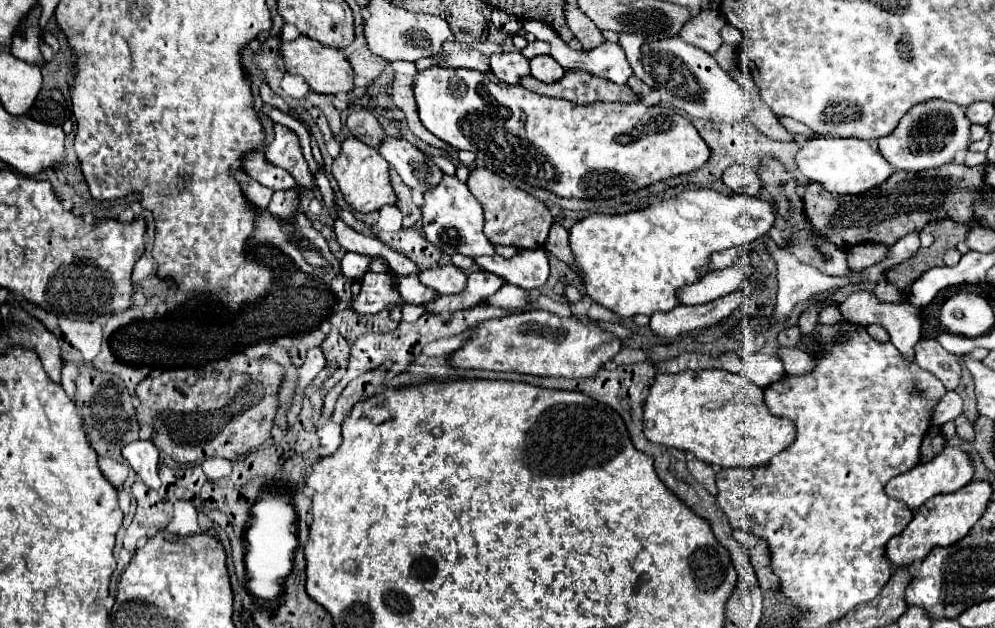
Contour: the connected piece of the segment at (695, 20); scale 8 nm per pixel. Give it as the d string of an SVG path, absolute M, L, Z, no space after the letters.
M706 9L704 13L692 15L692 19L680 31L680 37L686 43L704 49L706 53L716 53L718 47L722 45L722 39L718 33L724 27L724 23L726 19L718 9L716 11Z

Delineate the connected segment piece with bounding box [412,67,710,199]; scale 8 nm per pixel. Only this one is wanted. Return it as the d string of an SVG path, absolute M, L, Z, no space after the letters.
M428 67L428 69L418 71L414 75L414 81L412 81L412 91L414 91L414 99L416 99L420 121L430 133L434 133L436 137L440 137L442 141L446 141L448 145L452 145L456 149L468 149L468 151L474 151L476 155L478 153L486 155L498 171L504 171L506 175L522 179L528 185L548 189L548 191L552 191L552 193L556 193L560 197L600 199L600 197L614 197L614 195L620 195L620 193L626 193L626 191L636 191L636 189L652 185L652 183L656 183L660 179L668 179L668 177L674 177L674 175L682 175L682 173L700 169L708 161L708 155L710 155L708 145L698 135L698 131L690 123L690 119L680 115L680 113L676 113L670 107L660 107L660 105L646 107L642 103L594 103L594 105L580 107L580 105L574 105L574 103L570 103L566 99L542 97L542 95L532 93L528 89L522 89L520 85L506 85L506 83L494 79L492 73L482 73L482 71L474 71L474 69L450 69L450 67Z

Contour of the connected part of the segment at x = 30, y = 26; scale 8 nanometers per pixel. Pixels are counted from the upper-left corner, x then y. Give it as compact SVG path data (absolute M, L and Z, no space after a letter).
M34 7L22 21L20 29L14 33L12 37L12 45L10 45L10 53L22 61L34 63L34 65L42 65L44 59L40 55L40 27L38 27L38 19L40 19L40 7Z

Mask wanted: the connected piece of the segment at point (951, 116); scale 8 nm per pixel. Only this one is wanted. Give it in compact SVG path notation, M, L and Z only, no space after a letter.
M930 99L928 103L918 103L912 107L892 135L878 139L880 153L894 169L902 171L926 171L936 169L944 163L954 161L954 155L958 151L966 151L970 147L970 125L968 117L964 115L962 107L956 107L956 103L948 103L942 99Z

